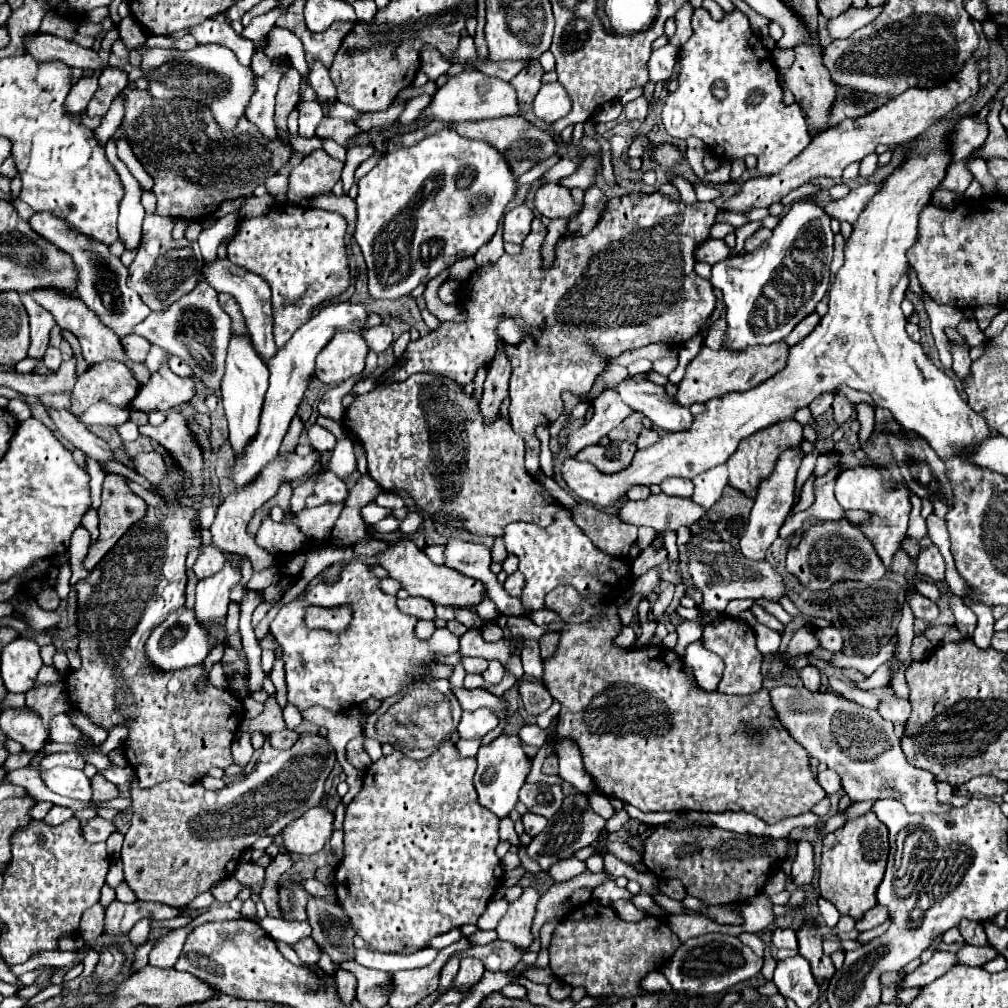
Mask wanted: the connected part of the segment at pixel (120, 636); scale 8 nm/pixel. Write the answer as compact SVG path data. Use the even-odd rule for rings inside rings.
M161 506L157 508L155 512L147 512L139 522L135 522L127 534L123 534L123 538L113 546L113 550L93 568L93 572L89 574L89 578L85 578L83 582L79 582L75 586L75 590L79 592L79 626L81 626L81 636L79 636L79 656L83 660L83 666L75 672L69 672L67 676L67 682L65 682L65 688L67 688L67 696L71 700L71 704L75 708L79 708L83 714L89 716L89 720L95 724L95 726L101 726L105 730L111 730L113 726L117 724L123 724L129 728L129 736L125 738L125 756L129 760L129 764L135 768L137 776L139 776L139 786L143 788L151 788L159 782L165 782L165 780L181 780L185 784L193 784L197 780L203 778L203 774L211 768L211 766L225 766L229 768L233 764L233 756L231 756L231 742L233 742L233 736L237 732L237 722L241 722L241 716L243 716L243 706L241 702L233 696L233 692L229 690L219 690L211 684L207 684L207 690L203 694L197 692L195 684L197 684L197 678L203 674L203 666L195 666L195 668L183 668L179 672L171 672L171 676L155 676L155 672L147 672L147 668L143 668L143 644L147 642L147 636L153 632L153 628L157 628L165 618L167 614L175 612L177 608L181 608L185 604L185 586L187 586L187 572L185 572L185 558L187 558L187 552L191 548L201 548L201 532L197 528L197 516L199 516L199 510L193 508L193 506Z

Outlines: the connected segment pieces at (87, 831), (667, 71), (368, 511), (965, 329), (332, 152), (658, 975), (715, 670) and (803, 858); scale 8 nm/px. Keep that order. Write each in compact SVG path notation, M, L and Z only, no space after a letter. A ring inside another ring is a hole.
M95 817L93 820L81 821L82 834L88 843L105 842L109 834L113 834L117 828L111 820Z
M671 44L653 50L651 60L649 60L649 80L651 82L663 82L673 74L673 66L675 66L675 58L677 58L679 50Z
M371 502L369 506L363 506L363 508L361 508L361 518L363 518L367 524L375 524L375 522L379 522L381 518L385 518L385 516L389 516L389 514L391 514L391 510L381 508L381 506L377 506L375 502Z
M965 319L965 321L961 321L958 325L958 332L965 337L971 348L979 346L986 341L985 335L974 319Z
M323 140L323 142L325 142L323 150L325 150L331 158L335 158L335 160L339 160L339 162L343 162L343 164L345 164L345 152L347 152L347 150L343 150L343 146L335 144L333 140Z
M661 971L650 972L641 980L641 987L647 992L665 991L673 994L673 989Z
M697 640L691 646L687 646L685 662L693 668L699 688L703 688L705 692L717 690L721 676L723 676L723 668L725 668L725 664L719 656L715 656L713 652L707 652L703 648L703 644Z
M799 842L797 844L797 860L793 862L793 870L791 870L791 880L797 886L805 886L811 884L813 880L813 846L809 842Z

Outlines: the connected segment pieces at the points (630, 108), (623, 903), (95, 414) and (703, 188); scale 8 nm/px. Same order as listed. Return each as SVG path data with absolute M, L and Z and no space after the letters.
M641 96L641 98L637 98L637 100L627 102L625 108L623 108L623 112L625 112L625 116L627 116L629 120L645 120L645 116L647 116L647 106L649 106L647 98Z
M615 900L611 904L611 908L617 912L617 916L621 916L623 920L629 920L629 922L639 922L641 918L645 918L645 912L637 910L631 900Z
M97 402L85 411L79 420L85 425L107 425L116 427L129 419L128 407L115 407L104 402Z
M697 182L693 184L693 187L696 192L698 201L713 202L720 196L720 191L709 184Z

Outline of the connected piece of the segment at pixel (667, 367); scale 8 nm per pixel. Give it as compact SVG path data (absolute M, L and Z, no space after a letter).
M667 356L667 358L661 358L661 360L655 360L653 362L653 370L661 376L669 376L675 368L677 368L677 362L679 358L677 356Z

